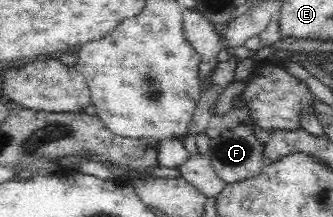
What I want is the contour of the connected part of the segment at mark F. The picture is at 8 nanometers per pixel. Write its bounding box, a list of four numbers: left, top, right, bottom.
[208,122,265,184]

